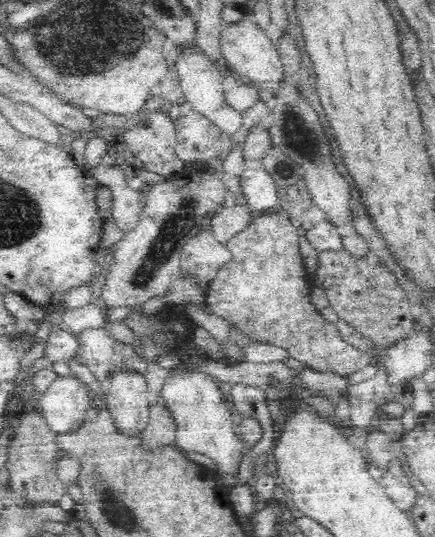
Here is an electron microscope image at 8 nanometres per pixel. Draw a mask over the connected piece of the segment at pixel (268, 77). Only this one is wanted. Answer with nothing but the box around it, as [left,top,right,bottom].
[220,21,285,88]

